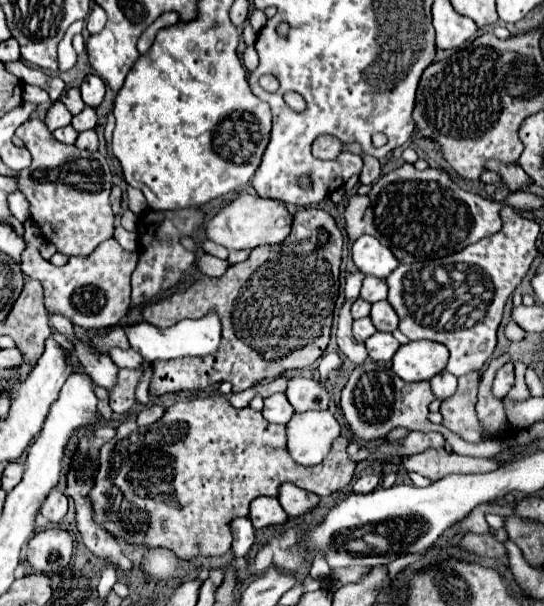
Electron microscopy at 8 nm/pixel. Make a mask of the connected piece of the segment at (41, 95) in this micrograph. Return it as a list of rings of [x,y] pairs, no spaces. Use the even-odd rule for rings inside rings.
[[[24,84],[23,100],[32,103],[51,102],[51,99],[46,91],[28,84]]]

